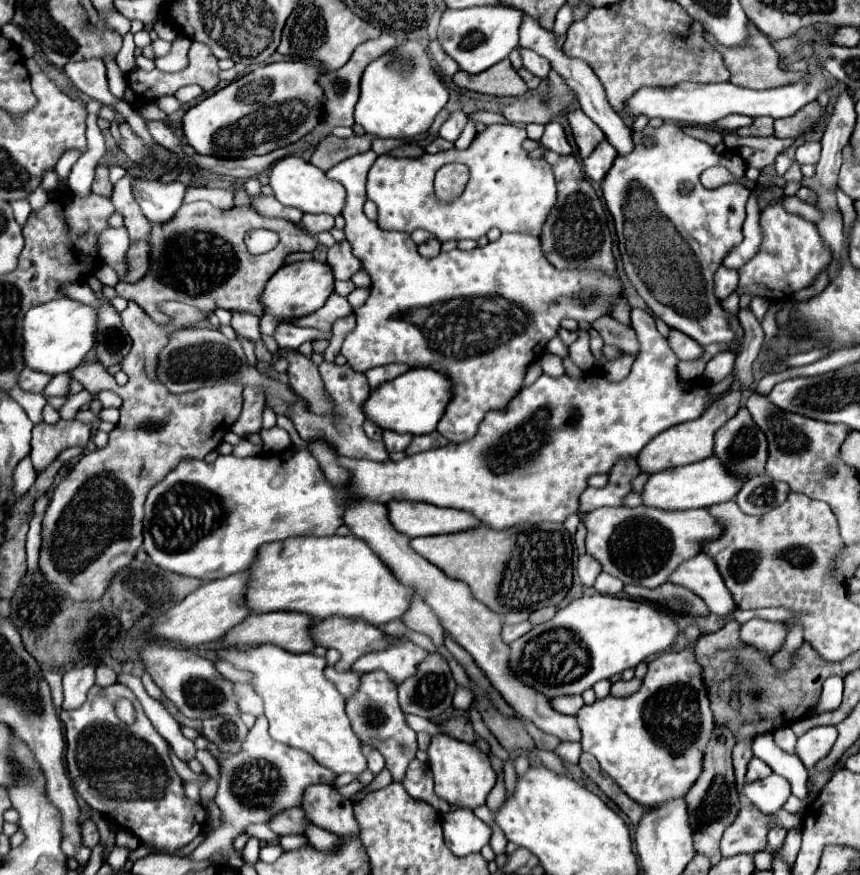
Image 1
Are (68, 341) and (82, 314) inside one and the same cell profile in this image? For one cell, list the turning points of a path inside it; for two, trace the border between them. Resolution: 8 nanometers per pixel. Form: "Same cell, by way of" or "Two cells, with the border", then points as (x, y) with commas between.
Same cell, by way of (68, 326)

